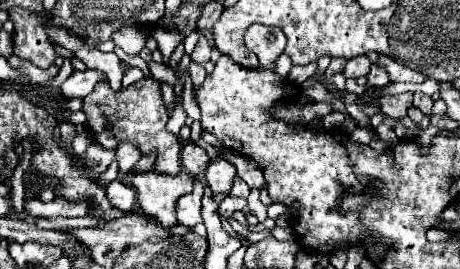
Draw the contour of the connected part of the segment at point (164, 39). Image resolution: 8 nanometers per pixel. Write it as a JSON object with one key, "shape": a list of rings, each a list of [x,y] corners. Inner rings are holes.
{"shape":[[[157,27],[153,32],[153,38],[157,41],[158,48],[163,54],[163,61],[162,63],[168,65],[169,57],[171,56],[172,52],[176,49],[176,47],[183,42],[184,37],[179,33],[172,33],[169,31],[165,31],[162,27]]]}

